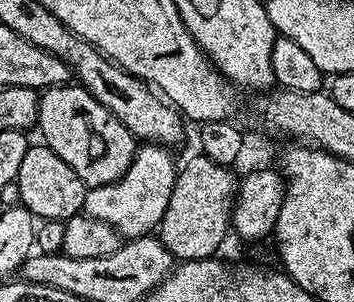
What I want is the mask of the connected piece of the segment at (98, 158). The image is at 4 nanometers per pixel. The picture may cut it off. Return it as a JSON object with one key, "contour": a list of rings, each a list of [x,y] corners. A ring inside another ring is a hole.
{"contour":[[[79,84],[50,86],[43,91],[36,126],[44,137],[41,138],[43,145],[58,152],[58,156],[82,176],[88,188],[118,181],[130,168],[138,149],[137,139],[131,132]]]}

